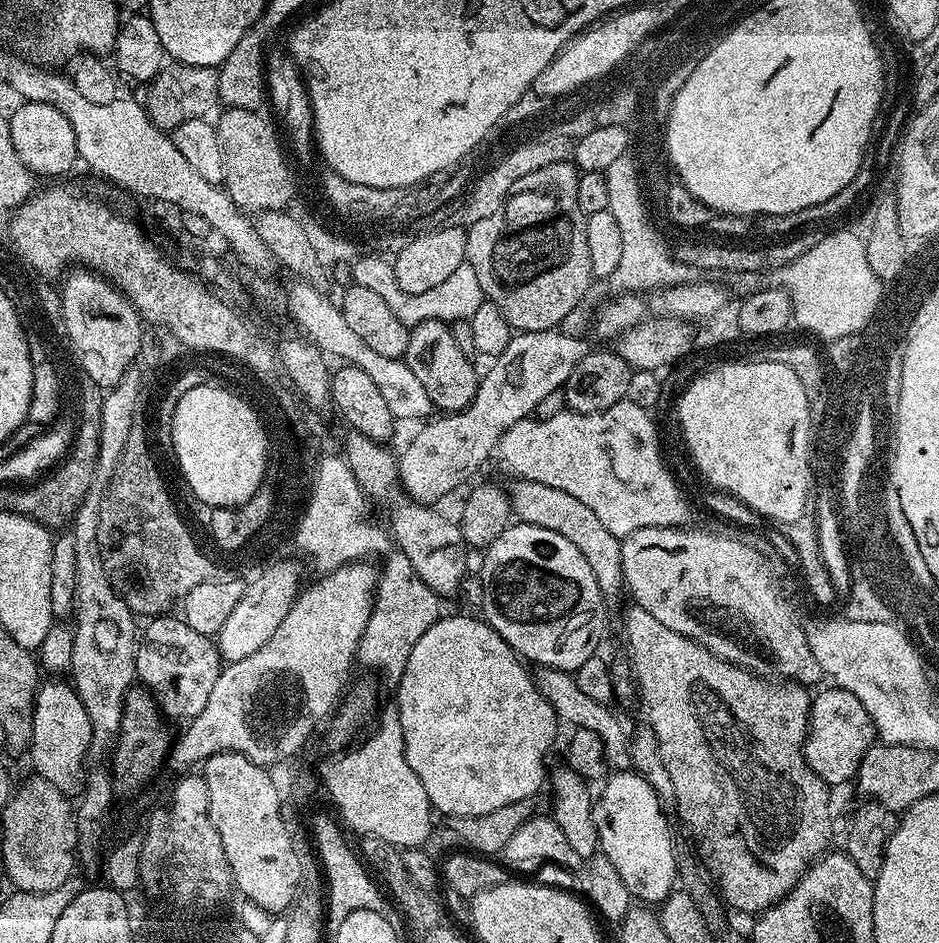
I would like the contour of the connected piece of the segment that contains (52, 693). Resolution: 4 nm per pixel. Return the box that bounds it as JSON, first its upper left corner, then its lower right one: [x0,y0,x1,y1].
[27,678,90,793]

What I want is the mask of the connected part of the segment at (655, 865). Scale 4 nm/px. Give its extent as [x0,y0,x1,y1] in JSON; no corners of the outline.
[592,771,677,906]

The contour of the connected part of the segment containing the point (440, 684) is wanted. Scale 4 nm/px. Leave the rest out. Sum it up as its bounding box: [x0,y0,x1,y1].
[394,615,558,818]

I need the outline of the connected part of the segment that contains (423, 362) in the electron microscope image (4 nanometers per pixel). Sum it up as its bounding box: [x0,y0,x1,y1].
[402,320,478,413]

